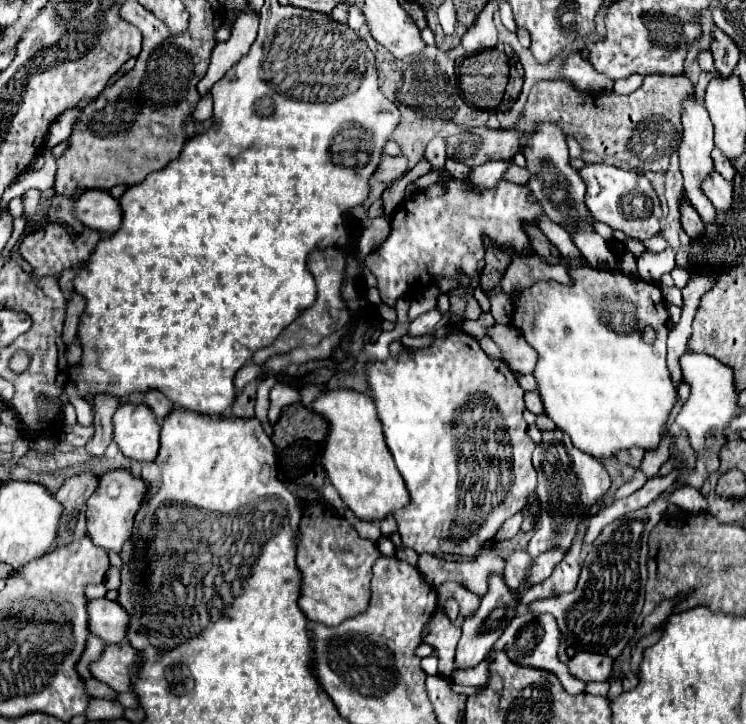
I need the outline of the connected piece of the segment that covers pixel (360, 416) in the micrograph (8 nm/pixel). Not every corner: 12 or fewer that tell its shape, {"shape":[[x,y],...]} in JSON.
{"shape":[[325,390],[323,470],[379,522],[409,504],[371,396]]}

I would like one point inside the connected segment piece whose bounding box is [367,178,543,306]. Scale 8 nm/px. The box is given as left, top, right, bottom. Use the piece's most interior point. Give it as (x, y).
(439, 231)

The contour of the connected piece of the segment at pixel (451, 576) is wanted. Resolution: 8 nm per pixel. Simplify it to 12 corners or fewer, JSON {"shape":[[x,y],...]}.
{"shape":[[485,548],[471,562],[437,560],[435,580],[483,596],[503,558]]}

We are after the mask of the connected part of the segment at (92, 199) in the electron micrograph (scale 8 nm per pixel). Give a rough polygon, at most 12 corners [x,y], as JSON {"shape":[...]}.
{"shape":[[85,190],[75,200],[77,220],[101,234],[121,226],[115,198]]}

